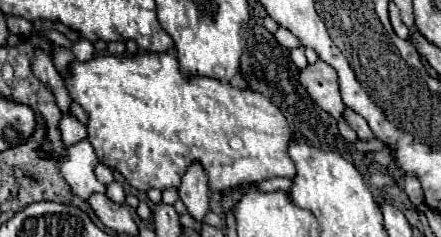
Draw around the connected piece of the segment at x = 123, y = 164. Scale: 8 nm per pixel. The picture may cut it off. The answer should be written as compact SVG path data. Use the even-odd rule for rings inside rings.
M138 54L136 58L96 56L86 64L74 62L72 72L74 74L66 78L66 86L74 102L90 116L88 138L98 160L118 170L134 188L178 188L180 178L194 162L204 168L208 186L214 192L244 188L246 184L274 176L292 178L296 172L286 148L292 140L302 138L294 138L282 112L266 96L250 88L234 88L206 76L184 76L178 58L172 54ZM132 158L136 158L136 164L130 164Z

